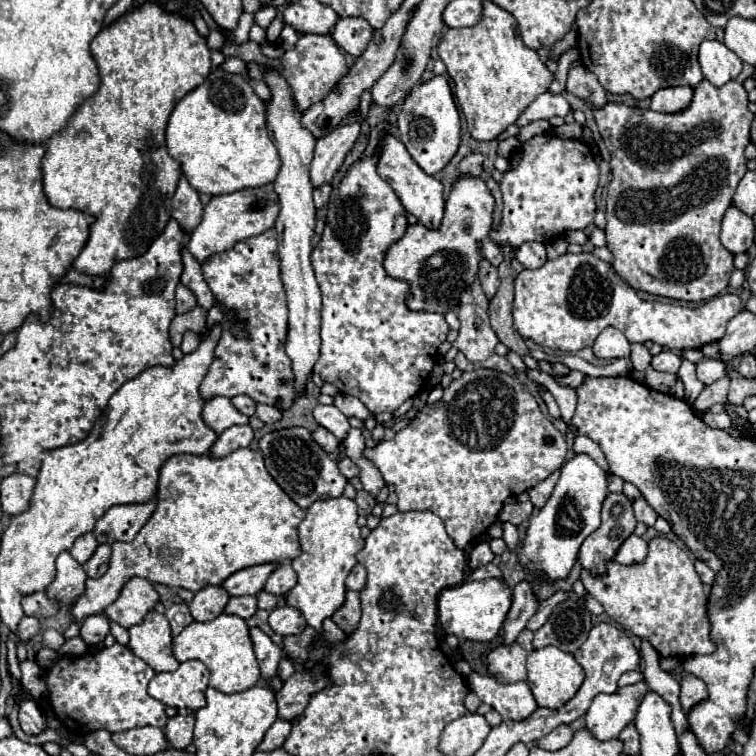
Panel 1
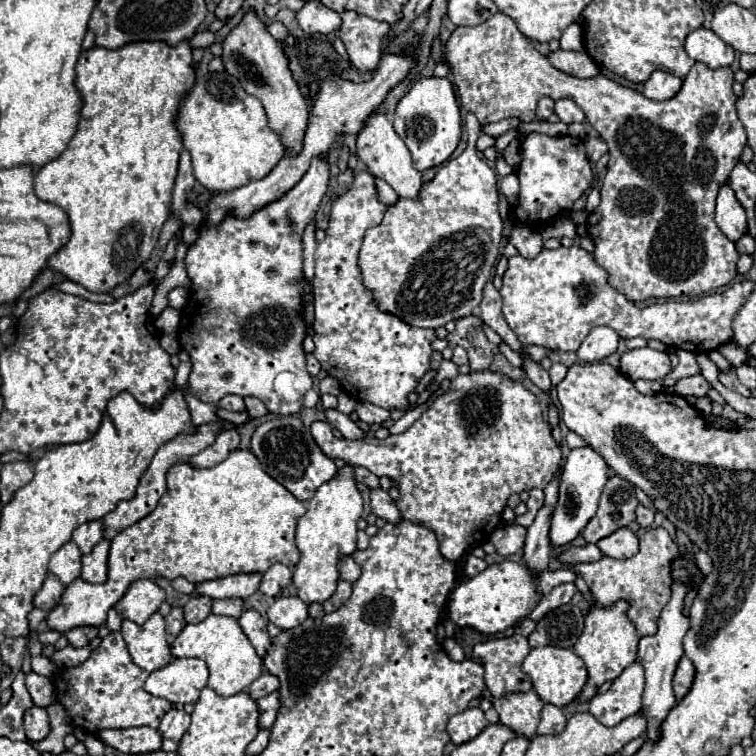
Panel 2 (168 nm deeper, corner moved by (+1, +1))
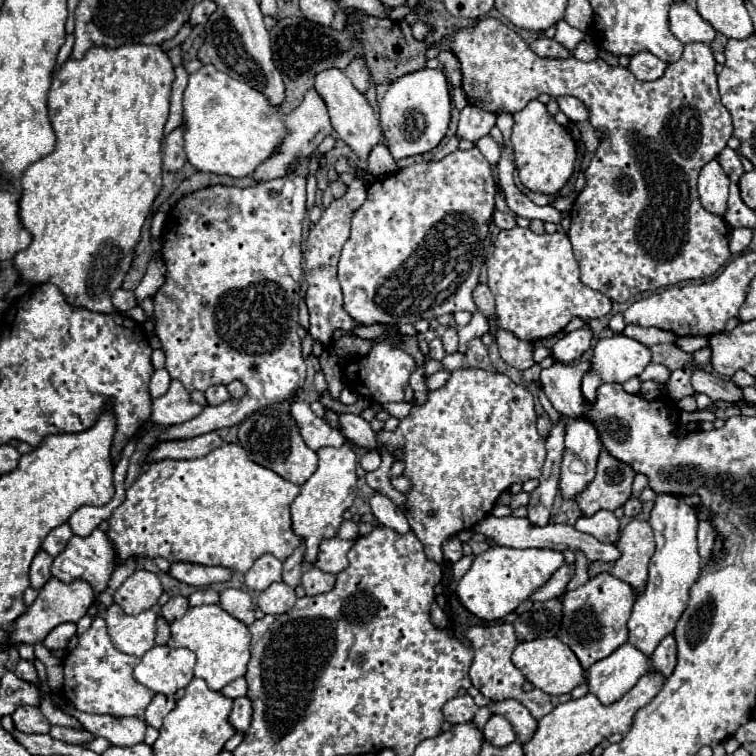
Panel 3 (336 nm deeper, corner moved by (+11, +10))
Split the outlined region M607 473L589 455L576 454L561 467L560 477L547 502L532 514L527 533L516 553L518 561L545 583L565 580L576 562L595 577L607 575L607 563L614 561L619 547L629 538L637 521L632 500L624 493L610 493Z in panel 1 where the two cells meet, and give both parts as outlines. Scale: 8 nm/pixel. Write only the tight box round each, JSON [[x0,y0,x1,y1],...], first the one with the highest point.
[[516,454,609,583],[578,493,638,577]]

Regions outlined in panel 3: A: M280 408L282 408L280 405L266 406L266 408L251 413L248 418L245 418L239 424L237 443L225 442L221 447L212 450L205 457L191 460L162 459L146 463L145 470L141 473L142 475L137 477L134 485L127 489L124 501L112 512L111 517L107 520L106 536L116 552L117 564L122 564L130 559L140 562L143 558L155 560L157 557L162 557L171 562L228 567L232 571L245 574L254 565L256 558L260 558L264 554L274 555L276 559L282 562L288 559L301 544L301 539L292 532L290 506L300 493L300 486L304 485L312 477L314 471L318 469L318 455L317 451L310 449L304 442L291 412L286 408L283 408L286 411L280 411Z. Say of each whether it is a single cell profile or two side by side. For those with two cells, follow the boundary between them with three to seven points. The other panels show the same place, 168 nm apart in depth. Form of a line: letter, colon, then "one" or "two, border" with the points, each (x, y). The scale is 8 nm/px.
A: two, border (238, 441), (251, 460), (273, 470), (299, 486)

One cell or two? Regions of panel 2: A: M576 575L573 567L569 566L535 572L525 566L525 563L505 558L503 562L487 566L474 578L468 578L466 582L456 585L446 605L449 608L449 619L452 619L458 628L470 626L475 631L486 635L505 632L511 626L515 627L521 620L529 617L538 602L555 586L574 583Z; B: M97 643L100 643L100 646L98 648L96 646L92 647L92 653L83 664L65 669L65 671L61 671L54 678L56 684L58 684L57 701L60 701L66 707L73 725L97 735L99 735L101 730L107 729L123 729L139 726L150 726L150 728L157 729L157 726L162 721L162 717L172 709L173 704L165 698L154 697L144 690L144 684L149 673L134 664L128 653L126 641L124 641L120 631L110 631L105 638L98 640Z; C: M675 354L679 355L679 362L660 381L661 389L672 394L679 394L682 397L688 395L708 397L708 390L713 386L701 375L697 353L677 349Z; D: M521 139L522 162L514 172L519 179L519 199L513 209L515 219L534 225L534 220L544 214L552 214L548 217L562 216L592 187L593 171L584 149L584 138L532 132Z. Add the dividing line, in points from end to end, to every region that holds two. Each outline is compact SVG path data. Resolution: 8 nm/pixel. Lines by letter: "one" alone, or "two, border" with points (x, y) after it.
A: one
B: one
C: two, border (700, 373), (681, 377), (673, 385), (662, 387)
D: one

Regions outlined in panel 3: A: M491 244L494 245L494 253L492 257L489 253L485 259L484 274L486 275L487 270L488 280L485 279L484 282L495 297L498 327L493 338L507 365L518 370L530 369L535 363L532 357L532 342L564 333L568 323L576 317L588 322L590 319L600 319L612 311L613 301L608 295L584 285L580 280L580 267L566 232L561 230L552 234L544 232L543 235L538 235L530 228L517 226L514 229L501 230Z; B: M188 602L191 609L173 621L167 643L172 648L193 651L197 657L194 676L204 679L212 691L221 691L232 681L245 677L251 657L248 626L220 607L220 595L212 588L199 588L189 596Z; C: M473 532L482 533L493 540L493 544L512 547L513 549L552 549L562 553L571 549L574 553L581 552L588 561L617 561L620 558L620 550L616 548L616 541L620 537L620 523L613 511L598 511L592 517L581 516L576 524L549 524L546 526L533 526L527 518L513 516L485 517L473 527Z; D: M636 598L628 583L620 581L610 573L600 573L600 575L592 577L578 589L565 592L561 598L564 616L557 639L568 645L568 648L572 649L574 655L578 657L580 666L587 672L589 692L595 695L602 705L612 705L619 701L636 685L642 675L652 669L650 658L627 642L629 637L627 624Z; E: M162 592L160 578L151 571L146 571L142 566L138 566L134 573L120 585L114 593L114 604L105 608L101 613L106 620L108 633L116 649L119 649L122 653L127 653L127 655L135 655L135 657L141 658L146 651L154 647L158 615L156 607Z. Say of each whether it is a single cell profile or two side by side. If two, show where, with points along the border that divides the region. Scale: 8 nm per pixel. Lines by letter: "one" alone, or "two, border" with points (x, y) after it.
A: two, border (498, 327), (510, 331), (518, 338), (530, 343)
B: two, border (218, 604), (197, 604), (191, 608)
C: two, border (573, 526), (582, 532), (591, 534), (600, 541), (614, 544)
D: two, border (626, 642), (595, 662), (586, 671)
E: two, border (114, 604), (116, 603), (128, 614), (136, 614), (151, 607), (155, 609)

